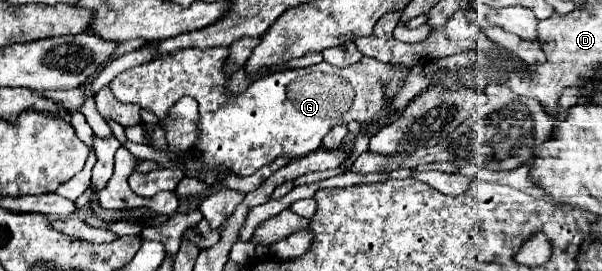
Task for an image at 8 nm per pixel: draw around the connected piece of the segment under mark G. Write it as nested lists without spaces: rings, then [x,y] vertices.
[[[214,47],[164,55],[152,63],[120,73],[110,83],[110,89],[118,101],[134,103],[154,113],[160,125],[180,97],[194,97],[200,113],[200,135],[194,143],[194,151],[202,159],[202,165],[224,167],[240,177],[248,177],[280,155],[290,153],[300,159],[316,151],[326,133],[338,123],[386,123],[392,119],[388,103],[410,73],[408,67],[378,63],[370,57],[362,57],[346,69],[336,69],[322,61],[304,69],[286,69],[262,75],[252,81],[244,93],[232,95],[226,91],[230,75],[224,73],[228,53],[228,47]]]

